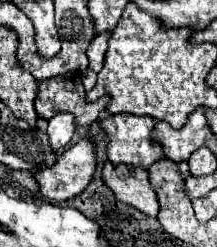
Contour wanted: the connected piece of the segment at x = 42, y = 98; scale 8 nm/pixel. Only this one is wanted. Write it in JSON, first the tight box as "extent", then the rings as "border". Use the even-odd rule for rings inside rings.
{"extent":[35,72,105,126],"border":[[[67,72],[65,76],[53,76],[39,82],[35,110],[39,118],[45,120],[53,118],[59,112],[71,112],[75,116],[75,124],[87,126],[95,122],[105,110],[105,98],[87,102],[79,74]]]}

